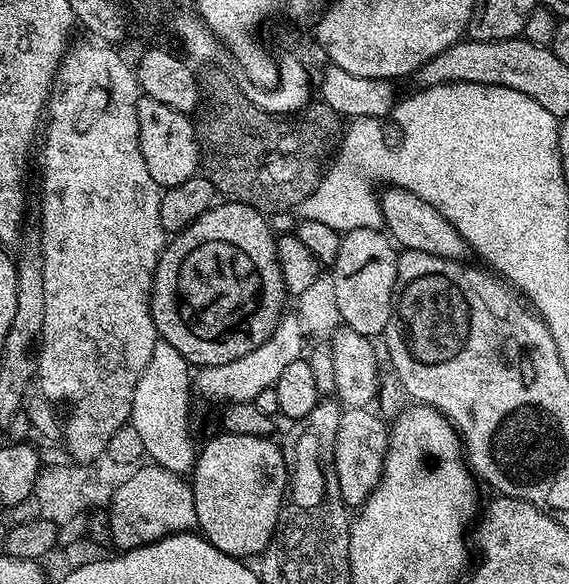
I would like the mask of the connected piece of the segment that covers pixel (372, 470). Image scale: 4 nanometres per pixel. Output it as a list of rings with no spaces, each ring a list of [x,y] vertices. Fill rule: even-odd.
[[[369,407],[346,408],[336,431],[334,468],[342,500],[347,506],[360,506],[372,494],[382,476],[388,447],[388,424]]]

